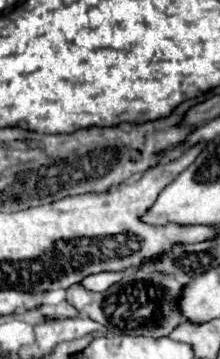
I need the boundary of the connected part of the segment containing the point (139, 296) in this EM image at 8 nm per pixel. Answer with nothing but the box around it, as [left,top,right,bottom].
[66,267,186,337]

